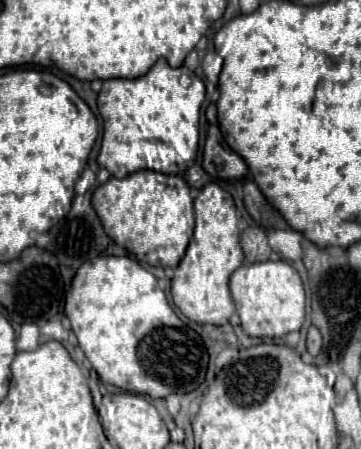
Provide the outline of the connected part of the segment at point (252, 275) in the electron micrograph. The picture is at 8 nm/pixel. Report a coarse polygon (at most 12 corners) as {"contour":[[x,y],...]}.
{"contour":[[286,261],[242,265],[230,277],[250,337],[304,323],[306,293]]}

